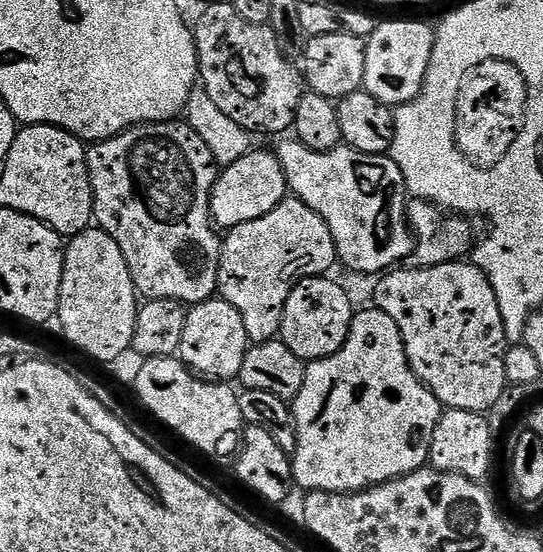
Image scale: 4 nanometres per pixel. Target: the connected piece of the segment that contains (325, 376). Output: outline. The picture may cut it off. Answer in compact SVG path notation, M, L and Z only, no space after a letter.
M377 309L369 310L370 311L359 310L357 314L355 314L352 325L350 326L348 337L344 341L344 345L342 346L342 348L337 351L336 354L329 355L328 357L324 357L323 359L315 359L309 364L309 366L305 368L306 376L304 377L304 385L300 389L300 393L298 394L298 396L296 396L296 398L292 401L294 427L296 428L296 430L298 430L298 444L296 445L296 449L292 452L292 466L294 469L294 482L299 488L301 486L303 487L303 492L309 493L312 491L335 491L336 493L345 495L347 493L353 493L355 491L364 491L368 487L375 487L377 483L386 483L389 481L389 479L398 479L401 477L401 475L407 475L408 473L412 473L413 471L420 470L422 467L427 466L428 460L430 458L432 433L436 433L436 425L440 421L440 417L442 416L442 412L444 410L442 402L438 400L437 397L433 395L432 392L429 391L422 382L420 382L420 380L418 380L418 378L416 377L416 373L410 367L410 362L408 361L406 350L404 349L404 341L400 337L400 329L396 329L396 321L392 321L392 317L388 317L388 313L384 313L383 311L379 311Z

